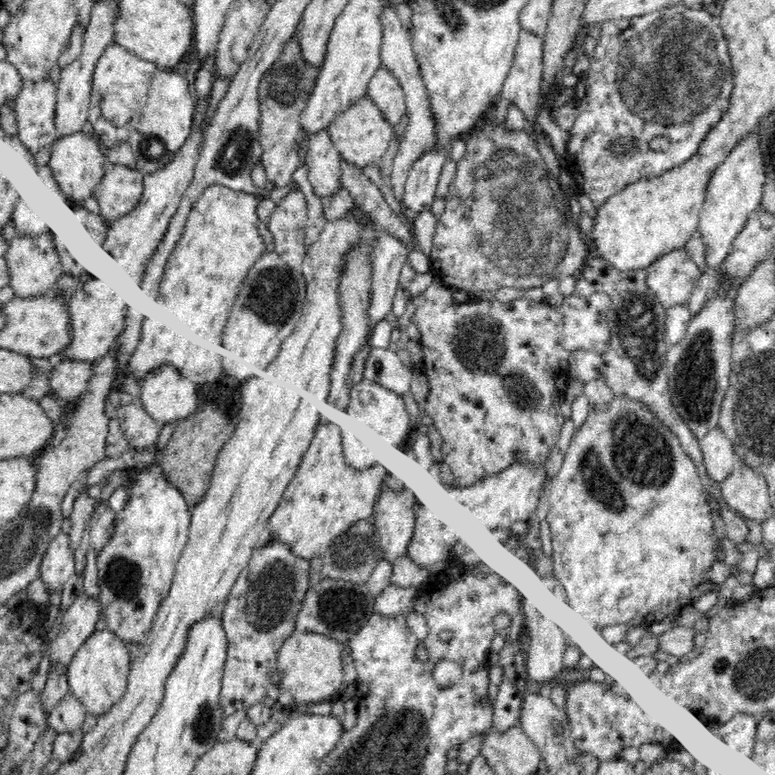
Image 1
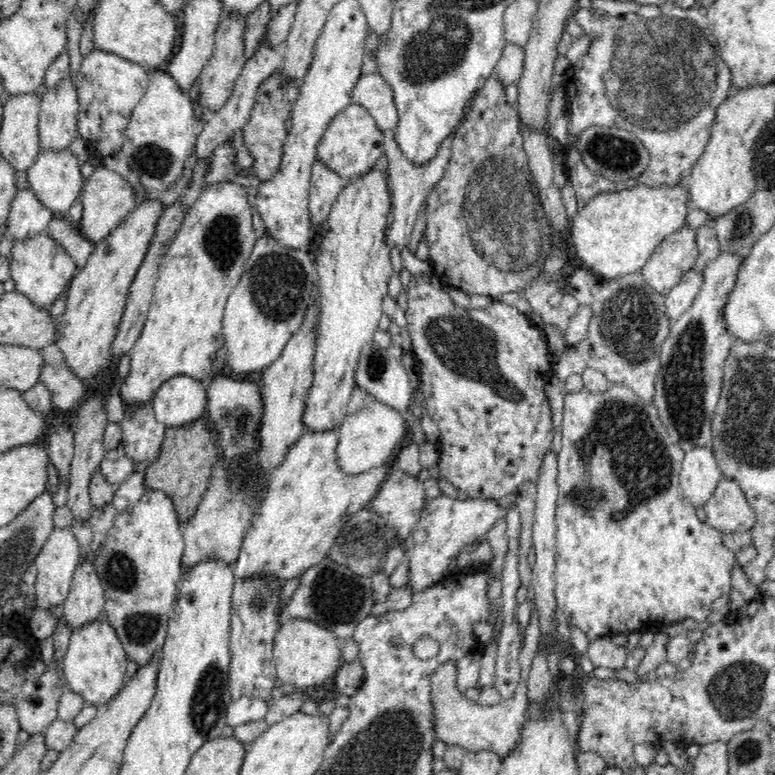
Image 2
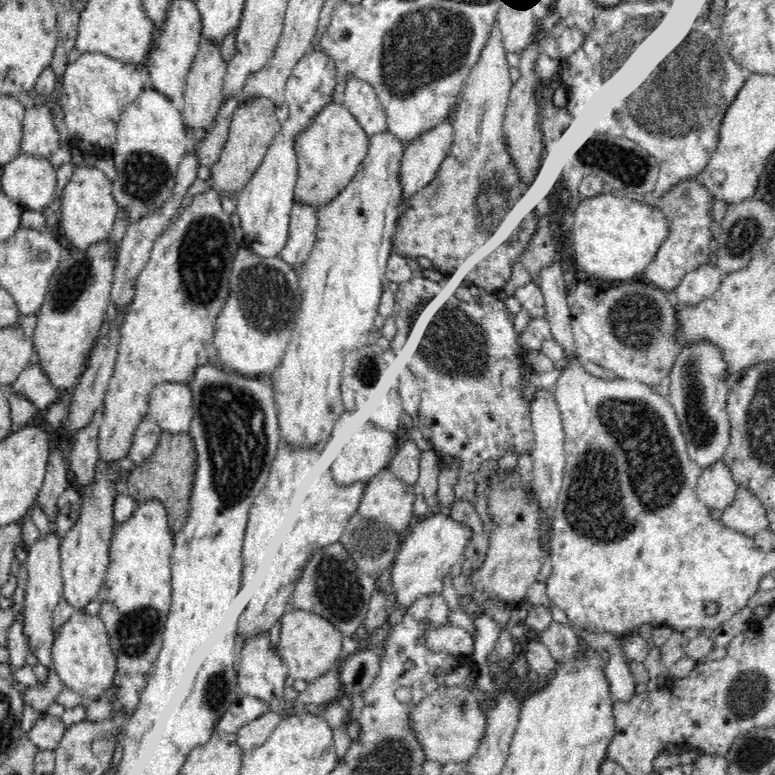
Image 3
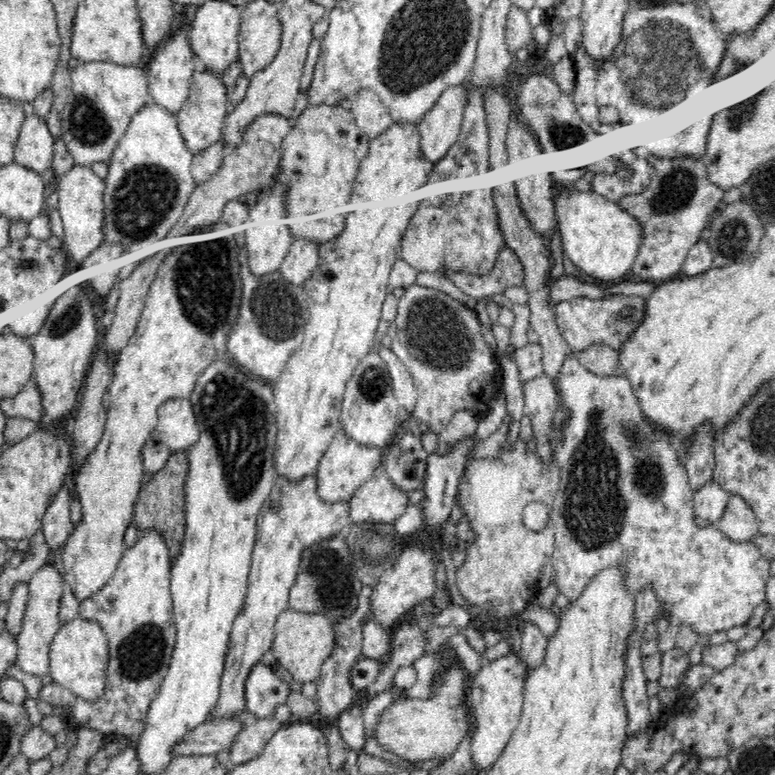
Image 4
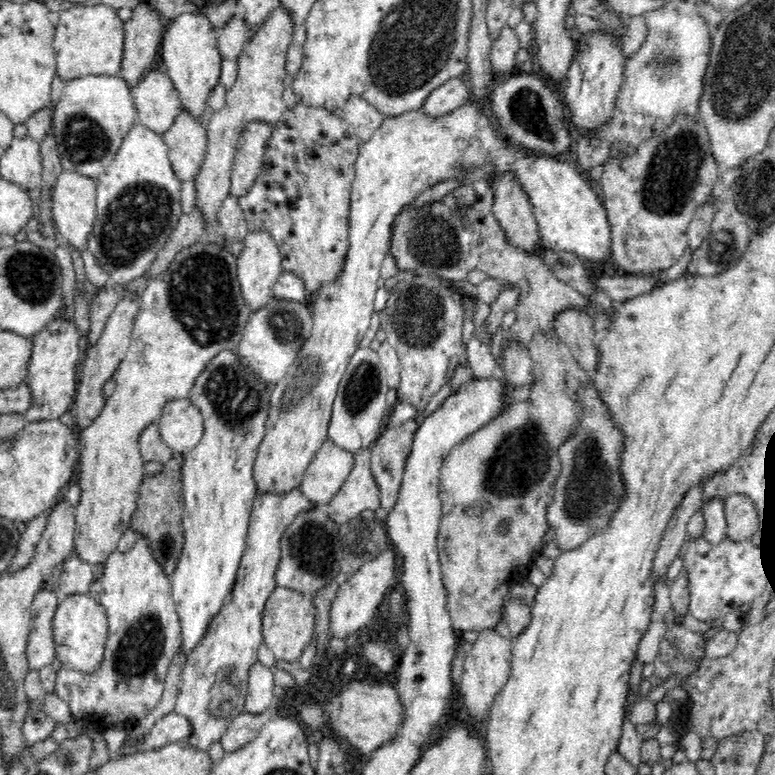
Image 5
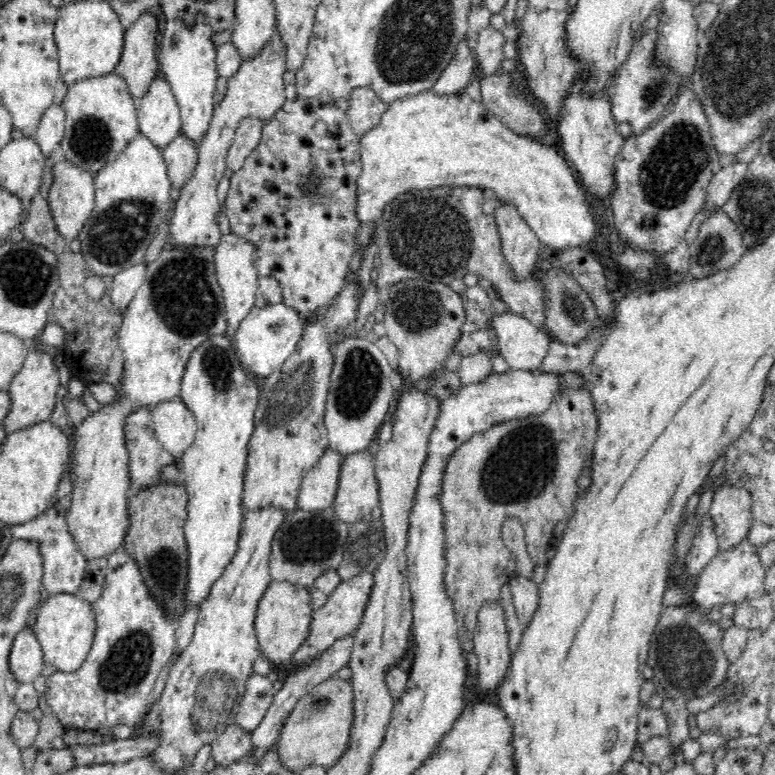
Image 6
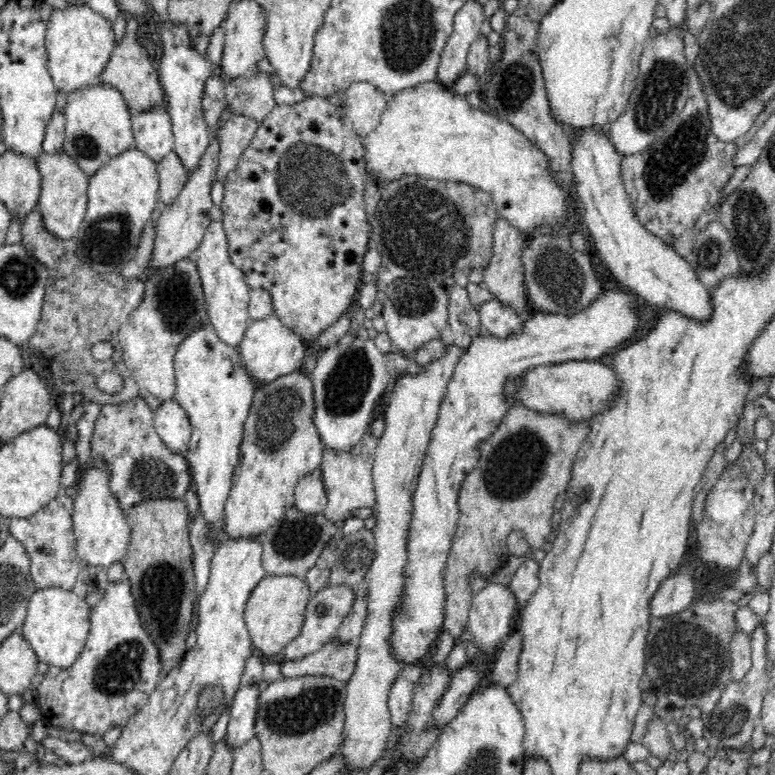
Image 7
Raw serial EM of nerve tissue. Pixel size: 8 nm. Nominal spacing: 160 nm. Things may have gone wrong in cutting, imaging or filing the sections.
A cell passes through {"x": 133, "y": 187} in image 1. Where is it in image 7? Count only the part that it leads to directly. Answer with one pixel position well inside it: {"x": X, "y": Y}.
{"x": 63, "y": 199}

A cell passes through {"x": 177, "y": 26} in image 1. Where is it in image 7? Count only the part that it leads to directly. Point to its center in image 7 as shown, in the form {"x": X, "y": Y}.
{"x": 79, "y": 42}

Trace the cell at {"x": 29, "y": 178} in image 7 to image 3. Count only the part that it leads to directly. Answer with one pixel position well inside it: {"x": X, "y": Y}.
{"x": 40, "y": 138}

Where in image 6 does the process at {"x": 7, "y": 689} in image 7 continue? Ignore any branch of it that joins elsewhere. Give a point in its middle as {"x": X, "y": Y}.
{"x": 26, "y": 661}

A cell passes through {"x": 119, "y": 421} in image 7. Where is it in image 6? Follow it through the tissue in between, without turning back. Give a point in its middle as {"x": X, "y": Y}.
{"x": 147, "y": 456}

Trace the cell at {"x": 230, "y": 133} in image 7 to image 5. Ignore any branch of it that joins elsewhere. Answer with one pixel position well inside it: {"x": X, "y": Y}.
{"x": 250, "y": 156}

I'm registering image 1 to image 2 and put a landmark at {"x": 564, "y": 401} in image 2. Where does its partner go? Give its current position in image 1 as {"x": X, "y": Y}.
{"x": 568, "y": 393}

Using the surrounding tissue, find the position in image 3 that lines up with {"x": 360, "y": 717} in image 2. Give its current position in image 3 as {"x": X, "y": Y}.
{"x": 370, "y": 720}

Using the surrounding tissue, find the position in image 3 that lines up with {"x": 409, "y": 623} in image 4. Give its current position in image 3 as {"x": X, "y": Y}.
{"x": 409, "y": 620}

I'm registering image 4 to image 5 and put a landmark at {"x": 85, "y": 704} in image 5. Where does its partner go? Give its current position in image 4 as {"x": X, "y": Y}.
{"x": 77, "y": 720}

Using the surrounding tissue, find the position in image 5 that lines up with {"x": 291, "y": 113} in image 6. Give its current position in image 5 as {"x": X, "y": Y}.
{"x": 286, "y": 118}

